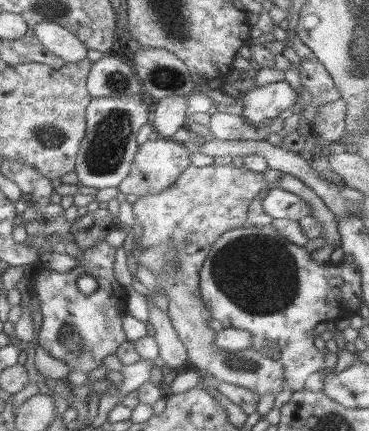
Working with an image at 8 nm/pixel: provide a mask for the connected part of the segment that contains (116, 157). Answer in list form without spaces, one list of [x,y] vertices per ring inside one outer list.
[[[140,95],[98,97],[85,109],[85,134],[80,140],[74,161],[74,173],[84,187],[104,189],[117,187],[130,172],[130,164],[138,144],[136,134],[146,123],[148,111]]]

